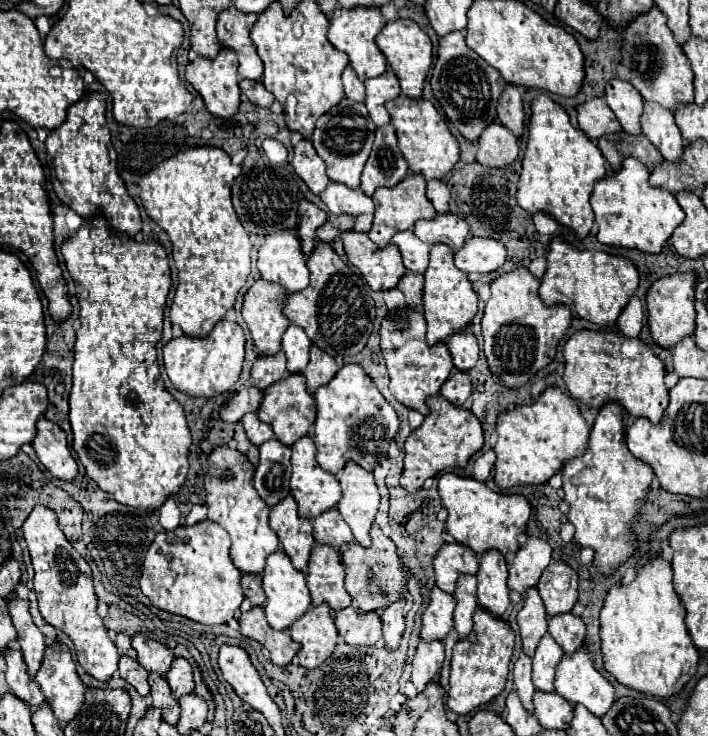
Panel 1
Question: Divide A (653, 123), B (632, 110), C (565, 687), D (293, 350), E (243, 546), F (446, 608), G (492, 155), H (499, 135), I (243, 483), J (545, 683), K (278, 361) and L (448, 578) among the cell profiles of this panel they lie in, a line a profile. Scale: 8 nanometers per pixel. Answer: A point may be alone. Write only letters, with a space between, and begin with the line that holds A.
A
B
C
D
E I
F
G H
J
K
L

